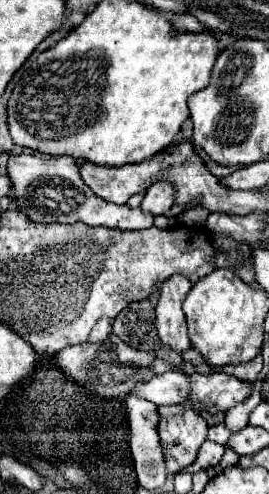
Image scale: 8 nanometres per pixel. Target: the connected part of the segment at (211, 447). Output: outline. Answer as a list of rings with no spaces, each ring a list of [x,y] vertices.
[[[204,441],[200,451],[198,451],[198,457],[196,457],[196,463],[190,465],[190,469],[186,469],[188,473],[196,473],[198,469],[208,469],[208,467],[216,467],[222,459],[222,453],[224,453],[224,445],[218,445],[214,441]]]

